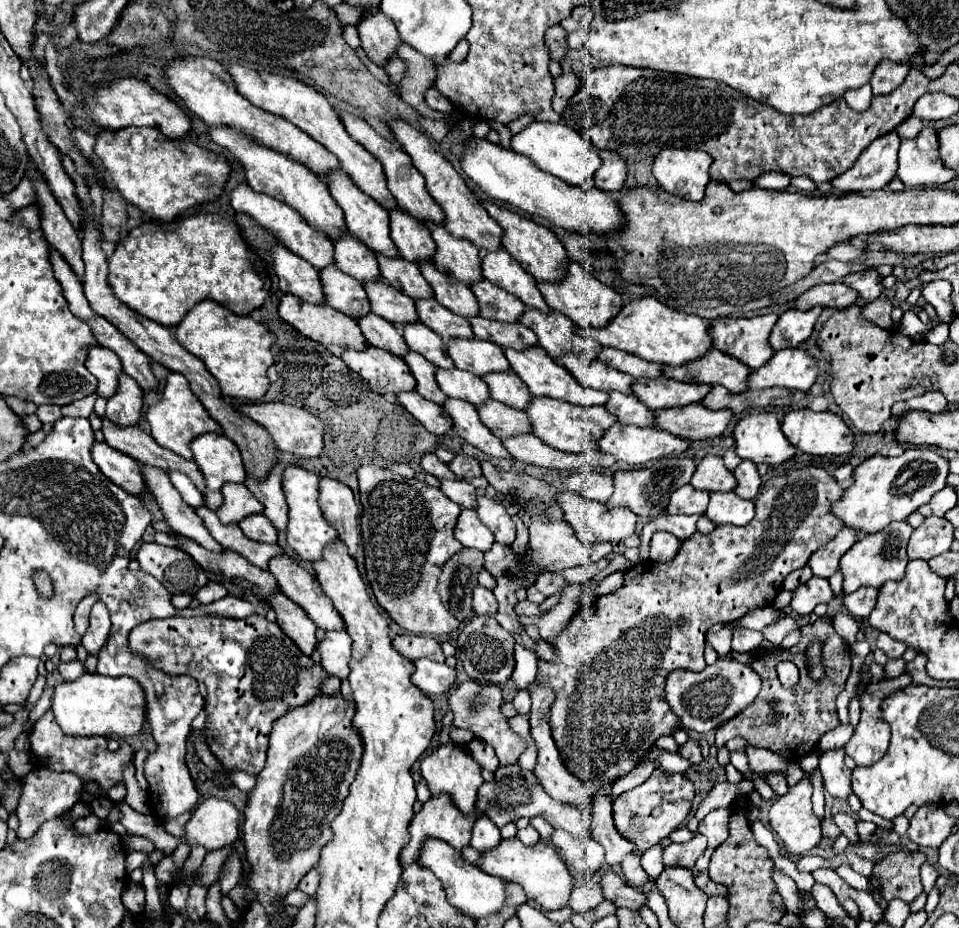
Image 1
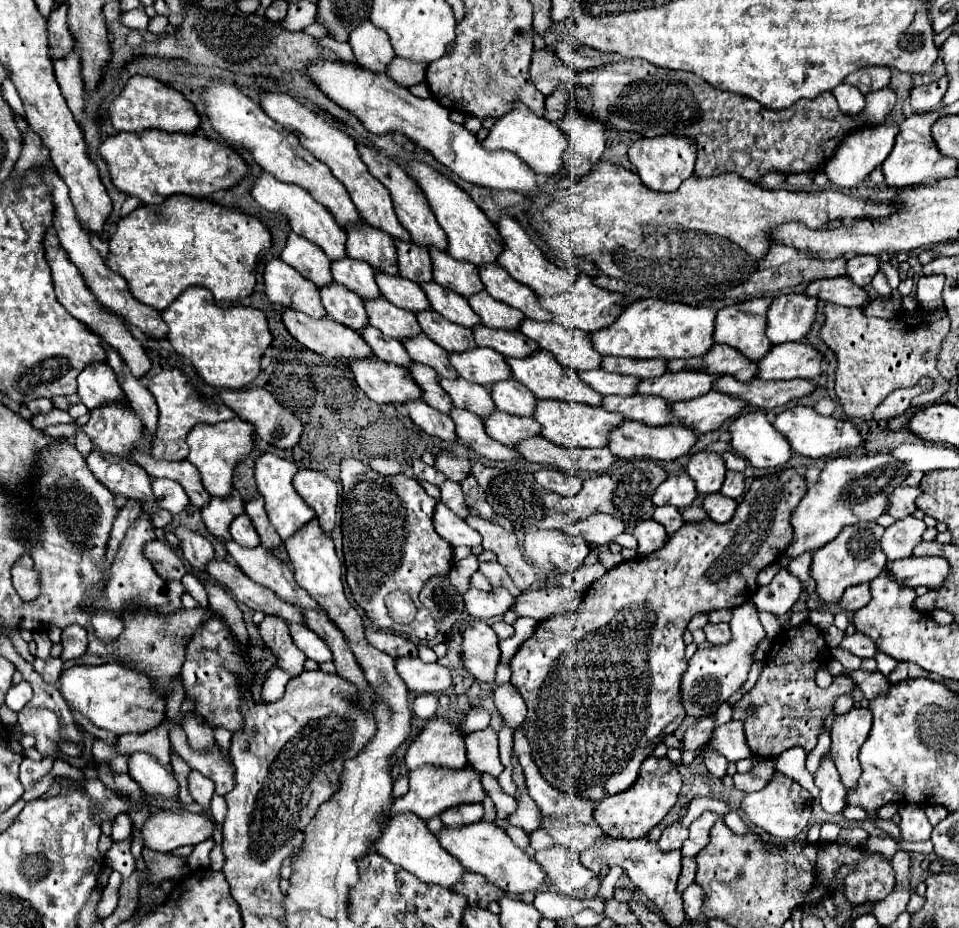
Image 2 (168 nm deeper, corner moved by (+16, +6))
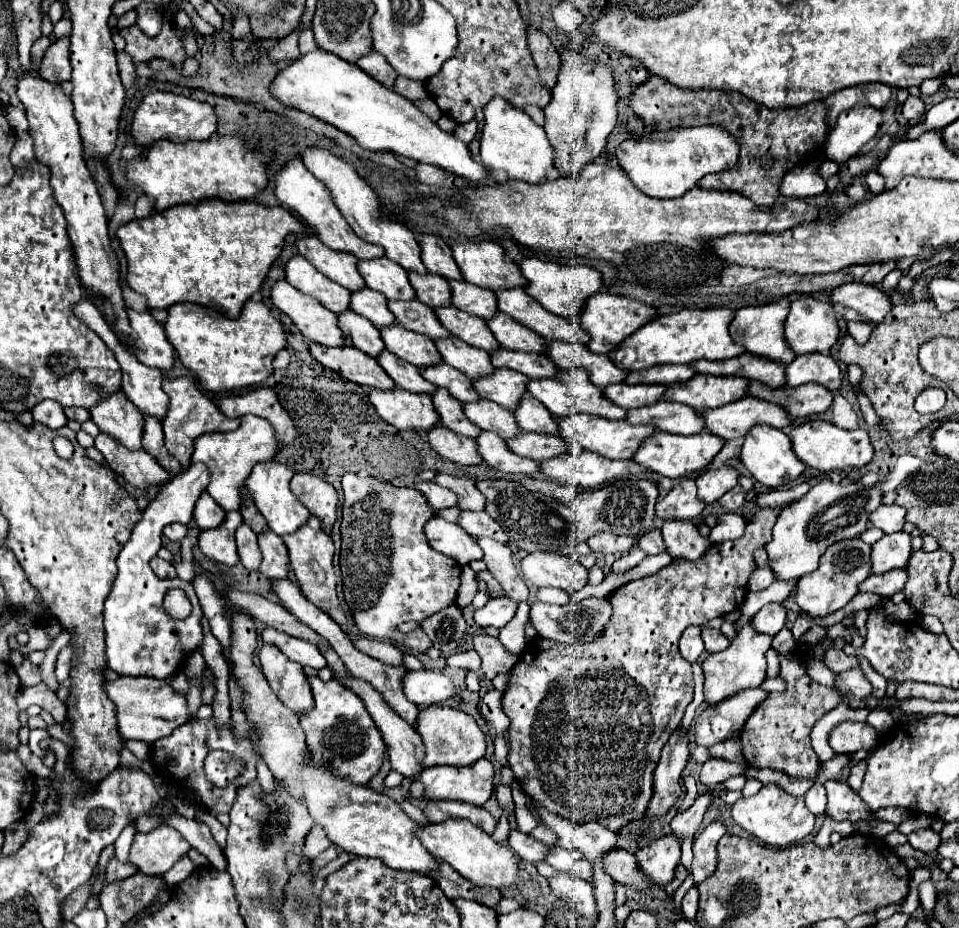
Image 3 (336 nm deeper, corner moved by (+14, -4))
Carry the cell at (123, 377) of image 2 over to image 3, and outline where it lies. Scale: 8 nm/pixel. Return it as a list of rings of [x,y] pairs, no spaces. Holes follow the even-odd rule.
[[[144,417],[146,427],[144,427],[144,439],[142,445],[144,449],[166,469],[172,473],[180,473],[182,465],[168,453],[168,449],[164,447],[164,435],[162,435],[162,425],[158,419],[148,419]]]

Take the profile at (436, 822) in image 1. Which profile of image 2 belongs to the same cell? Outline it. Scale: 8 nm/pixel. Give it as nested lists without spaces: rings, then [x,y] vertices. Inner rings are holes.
[[[472,767],[462,769],[452,773],[452,769],[416,769],[408,773],[410,777],[410,791],[404,797],[398,797],[392,803],[390,815],[396,817],[400,813],[414,813],[424,821],[430,821],[432,817],[442,815],[446,809],[458,807],[458,805],[468,805],[468,803],[482,803],[482,799],[486,797],[482,785],[480,785],[480,775],[478,771],[474,771]]]

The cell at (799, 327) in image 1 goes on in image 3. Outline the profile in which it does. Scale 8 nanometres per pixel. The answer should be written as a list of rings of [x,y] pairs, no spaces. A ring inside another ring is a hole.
[[[800,297],[792,301],[790,315],[786,319],[786,341],[796,353],[804,349],[832,349],[838,341],[840,327],[830,303],[816,301],[812,297]]]

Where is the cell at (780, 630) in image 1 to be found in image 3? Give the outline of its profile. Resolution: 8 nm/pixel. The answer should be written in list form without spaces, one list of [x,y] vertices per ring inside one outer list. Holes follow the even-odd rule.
[[[748,621],[740,629],[740,633],[732,639],[728,649],[708,655],[708,659],[702,663],[702,669],[708,671],[708,673],[704,671],[706,703],[718,703],[718,701],[734,695],[734,691],[742,691],[746,687],[758,687],[766,679],[766,651],[770,649],[770,643],[772,643],[772,637],[758,635],[750,627],[750,621]]]

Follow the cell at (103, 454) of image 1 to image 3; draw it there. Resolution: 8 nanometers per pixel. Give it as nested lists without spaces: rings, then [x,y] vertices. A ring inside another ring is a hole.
[[[170,523],[164,527],[164,535],[172,541],[180,541],[188,531],[188,525],[182,525],[182,523]]]

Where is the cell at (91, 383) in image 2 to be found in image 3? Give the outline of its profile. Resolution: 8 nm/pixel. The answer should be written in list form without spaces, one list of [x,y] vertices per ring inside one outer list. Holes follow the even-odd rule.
[[[122,391],[102,399],[96,407],[92,407],[90,415],[102,433],[114,437],[132,451],[142,449],[142,413],[122,395]]]

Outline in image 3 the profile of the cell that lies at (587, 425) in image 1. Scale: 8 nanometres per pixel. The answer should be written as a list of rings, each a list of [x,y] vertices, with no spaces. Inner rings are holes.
[[[582,413],[558,419],[558,427],[560,427],[560,435],[564,439],[582,443],[584,449],[590,449],[608,459],[632,459],[634,453],[638,451],[638,447],[642,445],[642,441],[656,431],[656,427],[652,427],[652,425],[632,425],[628,421],[610,421],[604,417],[582,415]]]

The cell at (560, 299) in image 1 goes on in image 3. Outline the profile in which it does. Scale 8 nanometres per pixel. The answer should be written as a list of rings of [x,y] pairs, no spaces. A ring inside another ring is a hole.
[[[596,293],[588,299],[586,309],[580,315],[580,325],[590,333],[592,341],[588,343],[590,351],[600,353],[600,355],[608,355],[610,351],[614,351],[626,337],[630,337],[636,329],[640,329],[642,325],[646,325],[648,321],[652,321],[656,317],[656,309],[640,303],[636,299],[624,297],[624,295],[614,295],[614,293]]]

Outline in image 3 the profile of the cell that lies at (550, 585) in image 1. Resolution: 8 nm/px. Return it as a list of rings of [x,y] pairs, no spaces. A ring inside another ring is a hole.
[[[478,539],[478,545],[484,551],[484,563],[488,565],[488,571],[494,575],[494,579],[502,585],[506,595],[514,601],[526,601],[528,587],[518,571],[518,567],[512,561],[512,551],[494,539]]]

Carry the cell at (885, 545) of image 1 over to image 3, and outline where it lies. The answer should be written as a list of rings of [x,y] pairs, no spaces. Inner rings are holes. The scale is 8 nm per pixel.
[[[844,539],[828,547],[820,557],[820,565],[814,573],[798,579],[794,601],[800,605],[802,613],[810,617],[824,617],[842,609],[856,593],[858,585],[870,575],[870,545],[860,539]]]

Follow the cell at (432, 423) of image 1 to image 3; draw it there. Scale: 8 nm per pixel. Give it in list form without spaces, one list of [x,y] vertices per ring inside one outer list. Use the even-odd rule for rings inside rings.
[[[434,427],[428,433],[428,441],[432,449],[458,465],[480,465],[482,457],[478,453],[478,443],[470,437],[462,437],[446,427]]]

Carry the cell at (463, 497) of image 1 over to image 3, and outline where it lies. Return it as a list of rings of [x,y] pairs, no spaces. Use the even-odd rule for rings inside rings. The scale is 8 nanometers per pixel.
[[[462,511],[460,515],[460,527],[468,531],[474,539],[478,537],[492,537],[500,543],[508,543],[508,535],[502,531],[502,527],[486,513],[486,511]]]

